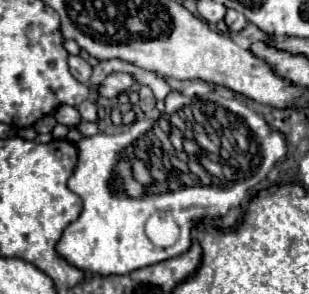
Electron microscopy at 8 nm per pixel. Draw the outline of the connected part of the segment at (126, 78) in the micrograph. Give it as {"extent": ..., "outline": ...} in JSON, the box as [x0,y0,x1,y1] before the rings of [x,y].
{"extent":[98,73,134,97],"outline":[[[110,73],[110,75],[98,85],[98,95],[100,95],[100,97],[118,97],[122,91],[128,91],[132,83],[134,83],[132,75]]]}

